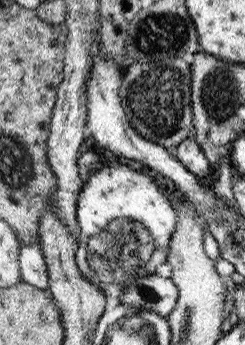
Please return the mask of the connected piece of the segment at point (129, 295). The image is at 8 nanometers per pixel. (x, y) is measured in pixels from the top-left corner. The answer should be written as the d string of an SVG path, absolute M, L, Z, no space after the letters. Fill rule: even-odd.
M151 274L140 278L121 297L120 304L150 310L167 318L178 304L178 287L170 278Z

